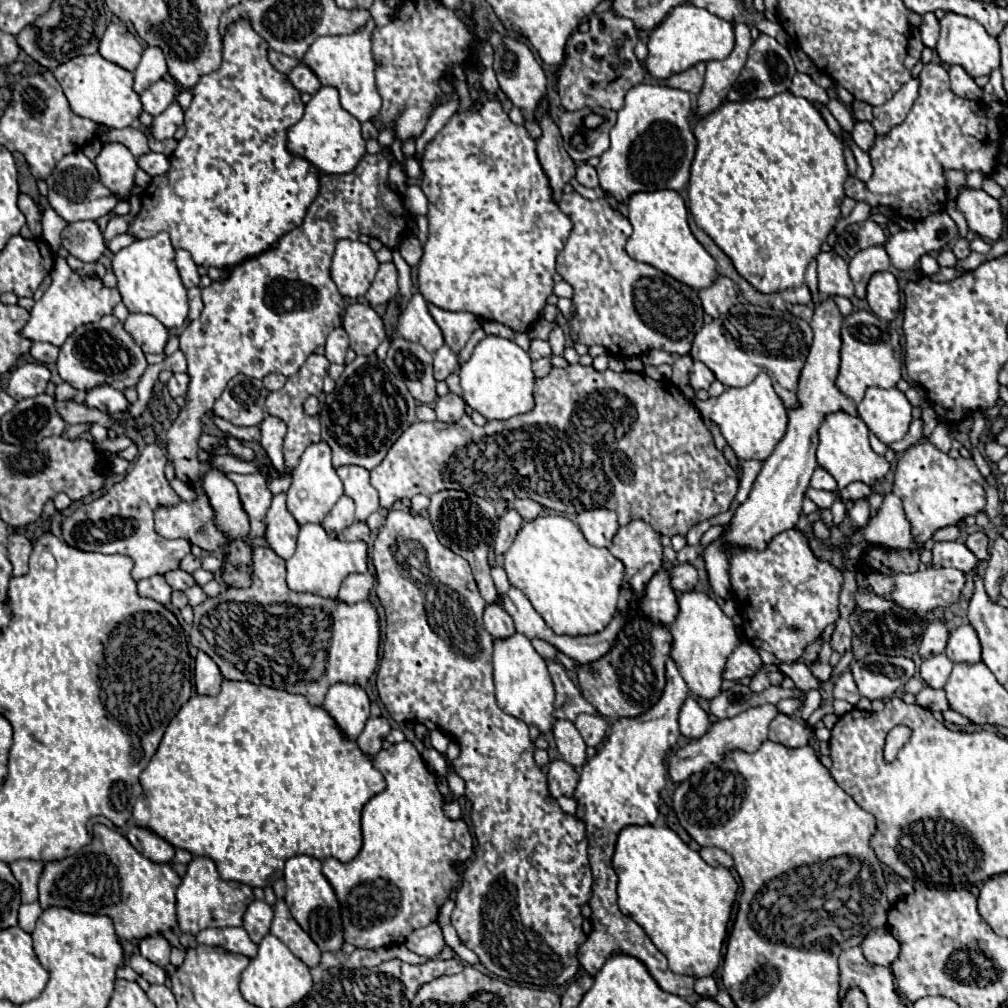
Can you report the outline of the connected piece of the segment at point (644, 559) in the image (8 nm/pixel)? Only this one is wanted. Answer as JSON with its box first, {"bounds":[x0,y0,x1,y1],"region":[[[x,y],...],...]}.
{"bounds":[610,520,662,606],"region":[[[634,520],[626,526],[620,526],[612,540],[610,552],[626,566],[624,580],[634,590],[632,602],[636,606],[646,582],[662,568],[660,534],[650,524]]]}

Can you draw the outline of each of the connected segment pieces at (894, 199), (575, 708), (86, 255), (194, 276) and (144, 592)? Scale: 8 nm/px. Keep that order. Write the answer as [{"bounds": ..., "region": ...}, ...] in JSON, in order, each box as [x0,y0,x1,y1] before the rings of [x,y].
[{"bounds":[846,64,1004,222],"region":[[[924,64],[920,94],[906,120],[892,128],[890,136],[876,138],[874,148],[868,152],[874,168],[872,180],[864,186],[858,178],[848,178],[846,196],[864,200],[870,206],[888,206],[914,222],[928,218],[928,212],[942,212],[946,206],[946,170],[962,170],[966,174],[978,170],[984,176],[994,170],[1002,146],[1002,114],[1004,106],[1000,102],[982,104],[956,96],[942,64]]]},{"bounds":[532,638,596,722],"region":[[[540,638],[532,640],[532,646],[546,660],[548,672],[550,672],[554,688],[556,688],[554,720],[570,720],[570,722],[574,722],[576,716],[582,714],[582,712],[596,714],[594,706],[584,700],[580,688],[568,678],[566,668],[556,660],[556,656],[558,656],[556,648],[552,648],[552,644],[548,644],[548,640],[540,640]]]},{"bounds":[62,220,106,262],"region":[[[94,220],[68,224],[62,230],[62,246],[82,262],[96,262],[106,250],[102,230]]]},{"bounds":[176,250,200,288],"region":[[[176,250],[176,264],[178,264],[180,276],[182,276],[182,282],[184,282],[186,288],[200,286],[198,266],[196,266],[196,262],[192,260],[190,252],[186,252],[186,250]]]},{"bounds":[138,576,172,604],"region":[[[152,576],[152,578],[140,580],[138,582],[138,592],[140,592],[140,596],[152,598],[160,604],[168,604],[170,598],[172,598],[172,588],[168,588],[168,584],[162,576]]]}]

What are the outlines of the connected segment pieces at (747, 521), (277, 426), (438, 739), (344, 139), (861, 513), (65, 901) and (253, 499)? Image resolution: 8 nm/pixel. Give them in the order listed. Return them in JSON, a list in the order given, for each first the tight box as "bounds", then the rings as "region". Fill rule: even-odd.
[{"bounds":[704,300,858,600],"region":[[[832,300],[820,302],[810,322],[810,328],[814,332],[814,342],[810,346],[810,354],[806,358],[806,364],[798,380],[798,392],[796,392],[798,406],[788,410],[788,418],[790,418],[788,432],[778,442],[774,452],[766,458],[760,474],[754,480],[748,500],[736,508],[730,528],[704,550],[708,582],[714,594],[718,594],[724,600],[732,598],[732,588],[728,580],[728,558],[722,552],[722,546],[738,544],[738,546],[750,546],[750,548],[762,550],[776,534],[788,528],[794,528],[802,514],[804,492],[810,486],[810,478],[814,470],[818,468],[816,464],[818,428],[824,422],[824,416],[834,412],[848,412],[850,416],[858,416],[856,404],[836,388],[836,376],[840,368],[840,324],[842,324],[842,314],[836,308],[836,304]]]},{"bounds":[260,416,288,470],"region":[[[266,416],[260,424],[260,430],[262,430],[262,440],[260,440],[262,448],[268,452],[272,466],[282,470],[284,468],[282,444],[284,444],[284,436],[288,428],[284,428],[284,422],[276,420],[276,416]]]},{"bounds":[428,730,450,756],"region":[[[432,730],[432,732],[428,734],[428,738],[430,738],[430,744],[432,744],[440,754],[446,756],[446,746],[448,746],[450,738],[448,738],[444,732],[440,732],[440,730]]]},{"bounds":[288,86,366,174],"region":[[[322,86],[306,104],[302,120],[288,130],[288,148],[312,162],[320,174],[348,174],[366,154],[366,140],[362,138],[360,122],[340,106],[336,88]]]},{"bounds":[852,500,870,526],"region":[[[856,500],[856,506],[852,508],[852,524],[864,526],[870,520],[870,506],[866,500]]]},{"bounds":[38,824,180,940],"region":[[[96,824],[92,830],[90,846],[84,846],[74,856],[48,862],[44,866],[42,878],[38,882],[38,890],[40,890],[38,900],[42,908],[66,906],[76,912],[110,916],[114,920],[114,928],[120,940],[134,940],[134,938],[140,940],[154,934],[166,934],[176,928],[176,888],[178,886],[180,886],[180,876],[174,872],[170,864],[156,864],[148,860],[136,848],[132,848],[132,844],[118,830],[108,828],[104,824]]]},{"bounds":[226,474,272,538],"region":[[[226,474],[240,492],[240,502],[244,512],[250,518],[250,532],[248,538],[264,538],[266,534],[266,512],[270,508],[272,492],[268,488],[268,480],[264,474]]]}]

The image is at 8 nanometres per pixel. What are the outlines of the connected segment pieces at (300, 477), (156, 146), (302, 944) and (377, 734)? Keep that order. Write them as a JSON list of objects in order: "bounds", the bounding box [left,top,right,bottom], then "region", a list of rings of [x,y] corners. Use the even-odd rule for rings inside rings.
[{"bounds":[288,442,344,524],"region":[[[318,442],[318,444],[310,444],[298,466],[292,470],[292,486],[288,490],[288,510],[294,514],[296,522],[308,524],[320,524],[324,520],[324,516],[330,512],[330,508],[336,504],[336,500],[344,494],[344,486],[340,484],[340,478],[332,466],[332,448],[328,448],[328,444]]]},{"bounds":[148,138,176,156],"region":[[[150,138],[148,140],[148,146],[150,146],[150,152],[160,152],[160,154],[166,154],[170,156],[174,150],[176,150],[176,140],[156,140],[156,138]]]},{"bounds":[270,900,322,968],"region":[[[278,900],[274,906],[274,920],[270,926],[270,934],[274,934],[280,942],[284,942],[294,956],[298,956],[306,966],[314,968],[322,960],[322,952],[316,942],[296,924],[284,900]]]},{"bounds":[358,716,390,756],"region":[[[378,716],[378,718],[370,718],[366,722],[366,728],[364,732],[358,736],[358,744],[360,748],[370,754],[370,756],[376,756],[380,750],[382,750],[382,742],[384,738],[390,734],[390,722],[384,718],[384,716]]]}]

